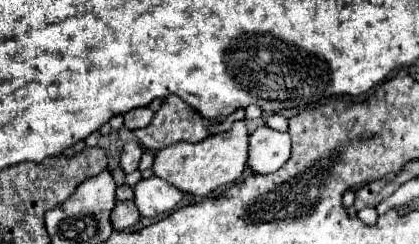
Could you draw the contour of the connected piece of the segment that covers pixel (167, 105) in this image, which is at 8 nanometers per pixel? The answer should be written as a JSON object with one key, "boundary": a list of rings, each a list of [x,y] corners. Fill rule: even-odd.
{"boundary":[[[168,96],[156,112],[154,120],[146,128],[136,130],[134,134],[146,150],[158,152],[180,140],[192,144],[200,142],[208,138],[208,128],[214,124],[216,122],[200,116],[190,104],[182,102],[180,98]]]}

